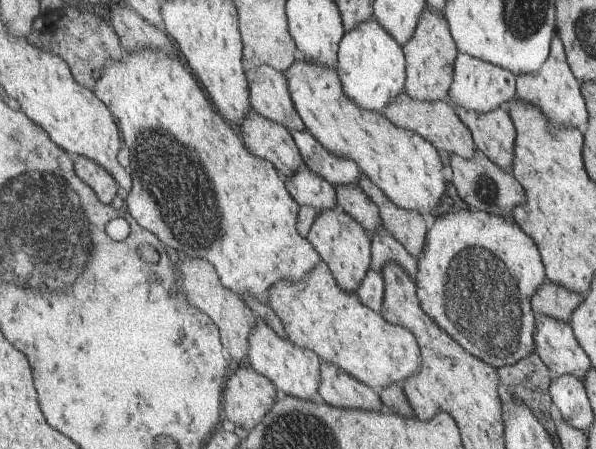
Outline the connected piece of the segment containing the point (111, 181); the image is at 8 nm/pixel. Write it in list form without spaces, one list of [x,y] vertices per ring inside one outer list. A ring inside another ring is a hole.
[[[78,156],[75,157],[74,166],[77,175],[97,192],[103,203],[109,204],[117,197],[117,191],[119,191],[117,180],[98,161],[85,156]]]

